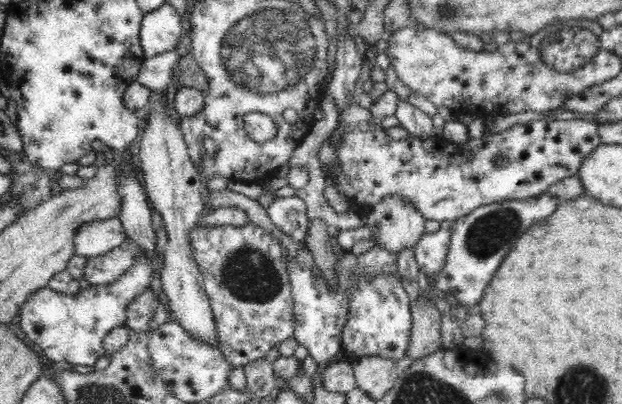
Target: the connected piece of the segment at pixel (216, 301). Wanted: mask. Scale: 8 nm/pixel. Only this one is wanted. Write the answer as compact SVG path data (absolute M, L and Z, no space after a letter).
M247 223L243 227L223 224L207 228L197 224L191 232L191 249L204 278L204 291L209 297L214 314L214 325L218 334L218 346L229 359L231 366L245 366L249 362L265 358L269 350L280 342L294 336L294 300L288 273L285 249L257 224Z

